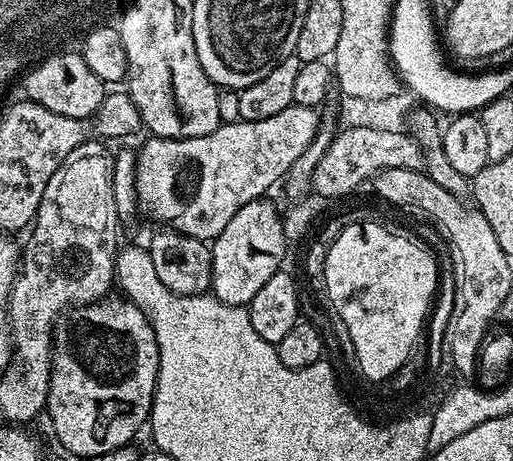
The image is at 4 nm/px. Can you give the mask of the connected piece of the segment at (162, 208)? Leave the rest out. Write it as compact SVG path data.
M294 105L263 121L241 119L236 122L222 122L221 126L203 137L146 138L146 143L136 152L140 210L153 219L162 219L166 228L183 235L206 241L216 239L219 233L223 233L223 229L227 229L227 221L231 221L231 217L235 217L235 213L239 213L243 205L247 205L252 199L262 198L263 191L257 188L257 179L273 183L276 179L281 181L286 178L295 159L311 145L316 135L319 115L314 108Z

